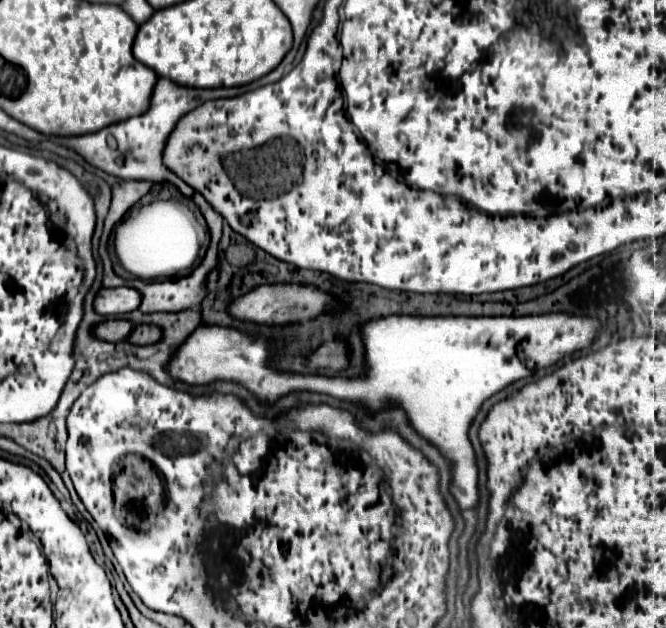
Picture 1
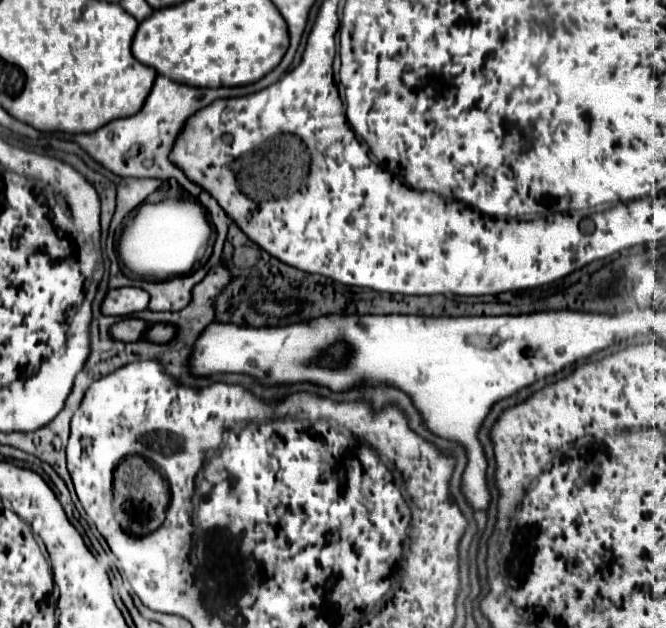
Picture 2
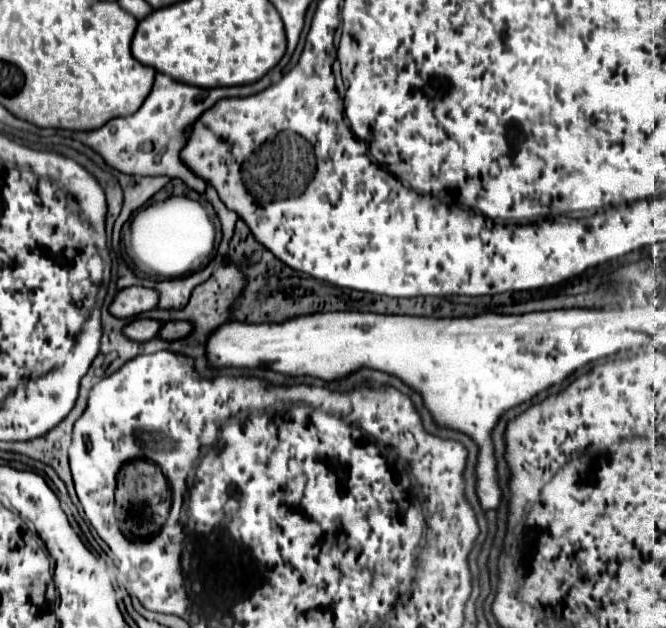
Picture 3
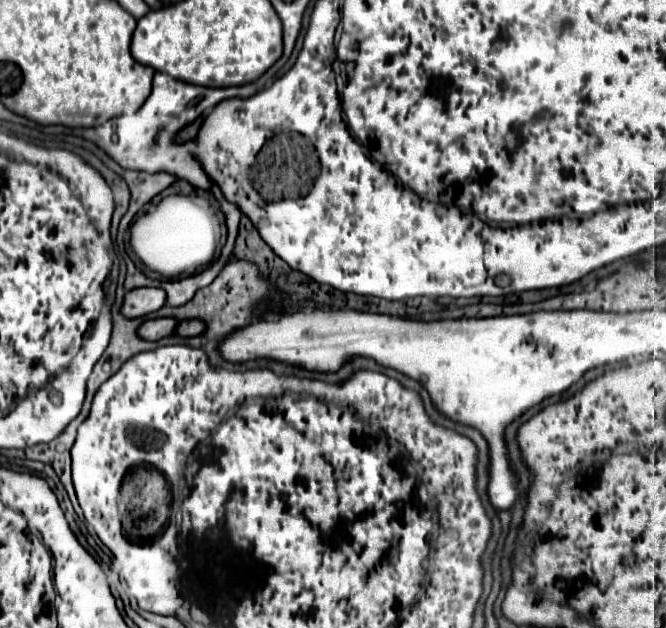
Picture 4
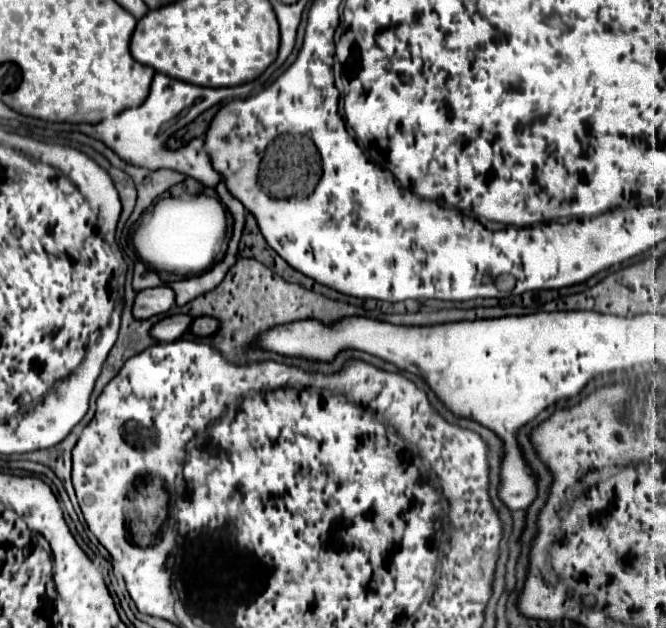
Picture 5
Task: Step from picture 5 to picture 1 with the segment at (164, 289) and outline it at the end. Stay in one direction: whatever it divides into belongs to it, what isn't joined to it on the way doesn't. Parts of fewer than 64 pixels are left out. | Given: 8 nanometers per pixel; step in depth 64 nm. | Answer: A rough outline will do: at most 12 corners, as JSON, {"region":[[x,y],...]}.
{"region":[[100,288],[94,312],[100,316],[136,310],[134,288]]}

